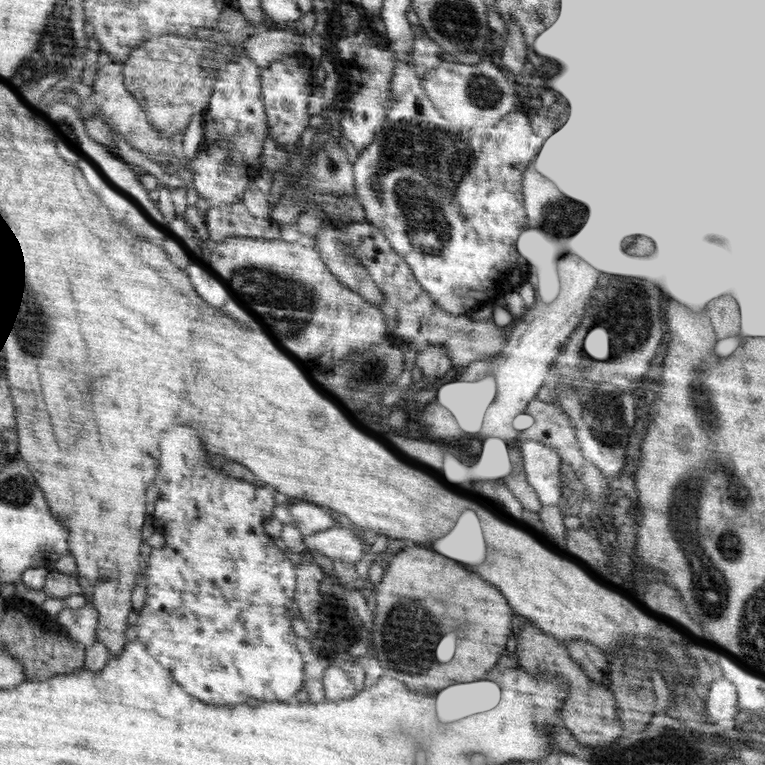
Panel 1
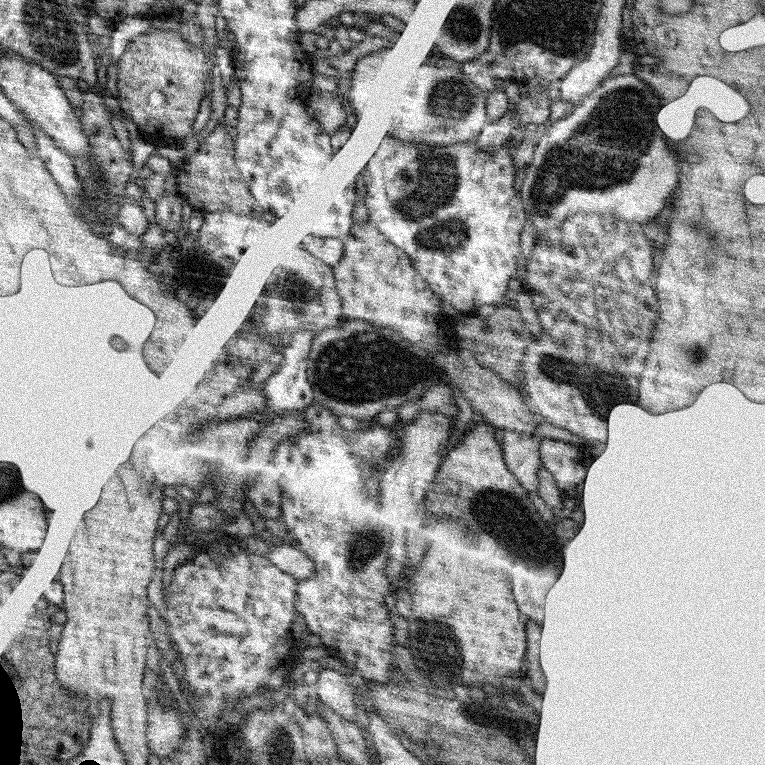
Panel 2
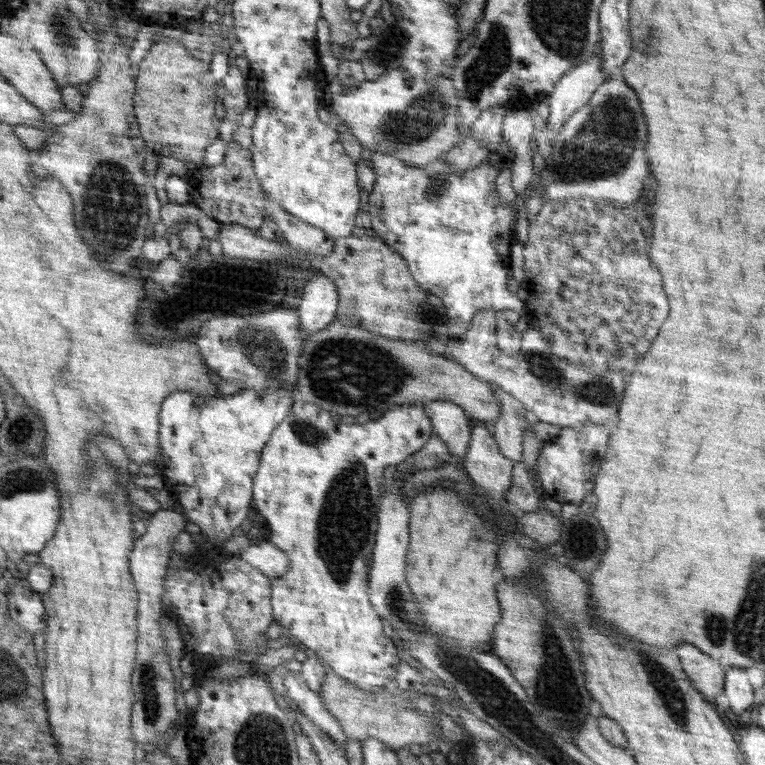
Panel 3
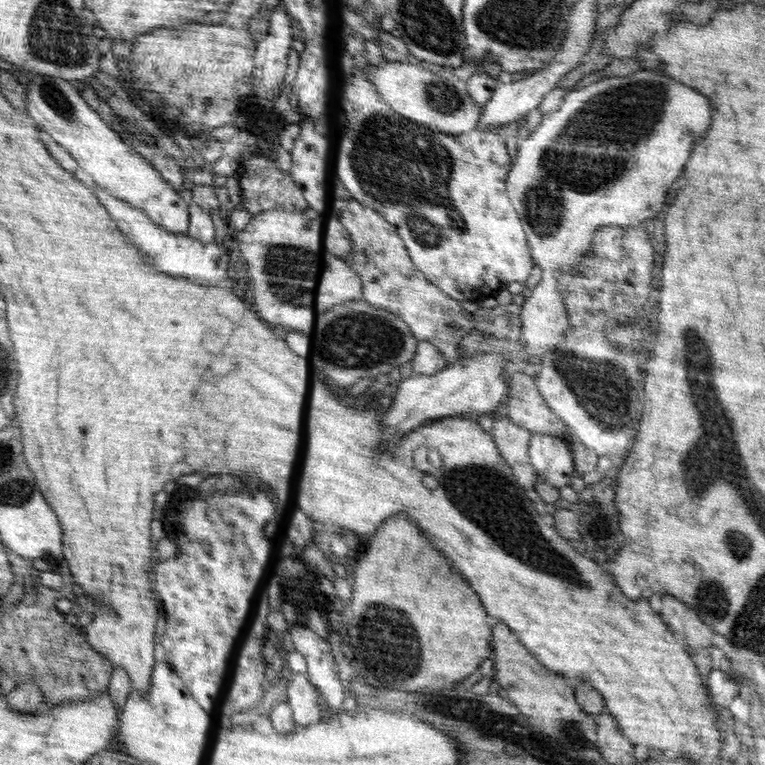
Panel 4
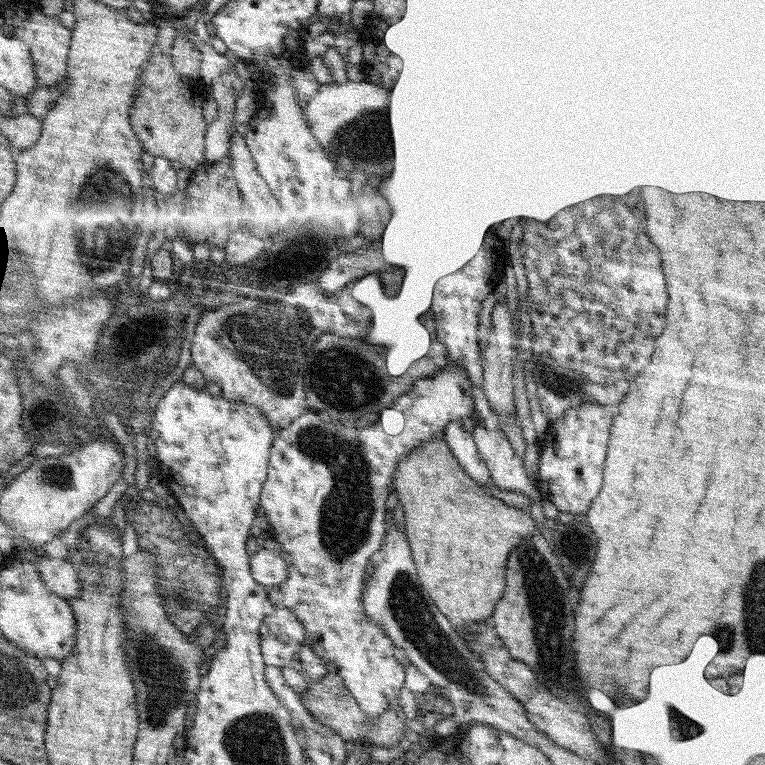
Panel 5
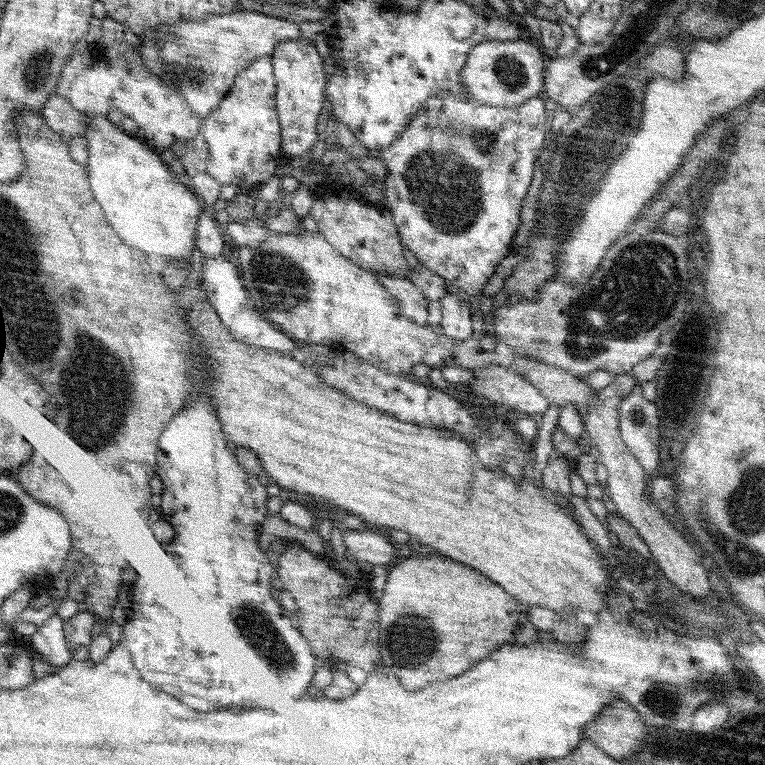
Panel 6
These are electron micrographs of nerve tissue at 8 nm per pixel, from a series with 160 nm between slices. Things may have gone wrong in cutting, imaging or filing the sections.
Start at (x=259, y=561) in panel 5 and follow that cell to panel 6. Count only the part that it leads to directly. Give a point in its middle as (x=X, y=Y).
(x=378, y=548)

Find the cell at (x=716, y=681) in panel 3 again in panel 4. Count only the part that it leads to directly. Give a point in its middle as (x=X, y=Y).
(x=686, y=623)

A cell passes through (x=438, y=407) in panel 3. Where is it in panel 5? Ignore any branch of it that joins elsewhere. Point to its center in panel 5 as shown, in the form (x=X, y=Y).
(x=459, y=436)

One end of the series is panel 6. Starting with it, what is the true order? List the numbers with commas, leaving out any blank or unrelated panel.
6, 1, 4, 2, 3, 5

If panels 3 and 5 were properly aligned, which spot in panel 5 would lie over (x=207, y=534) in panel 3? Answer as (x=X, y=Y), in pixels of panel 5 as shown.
(x=212, y=534)

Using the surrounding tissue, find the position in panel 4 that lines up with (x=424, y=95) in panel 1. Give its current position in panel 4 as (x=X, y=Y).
(x=399, y=90)

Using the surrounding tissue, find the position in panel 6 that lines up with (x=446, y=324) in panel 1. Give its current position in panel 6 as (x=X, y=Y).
(x=460, y=308)

